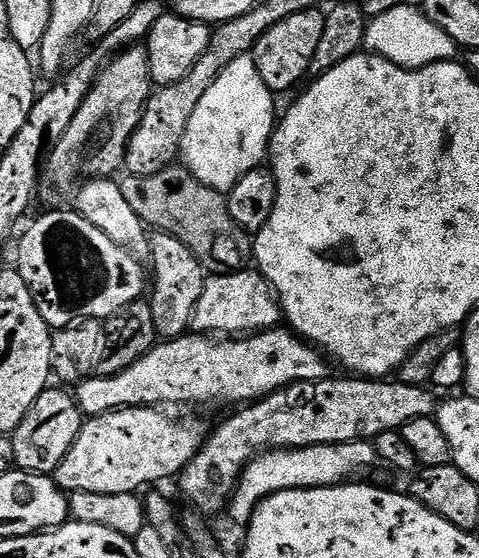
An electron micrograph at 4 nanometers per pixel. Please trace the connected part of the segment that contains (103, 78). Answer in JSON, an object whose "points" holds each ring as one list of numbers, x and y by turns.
{"points":[[130,47,117,54,99,74,79,111,75,111,71,127,50,148,43,165,44,184,46,181,57,189,65,189,98,177,112,178,113,172,125,164,129,140,141,122,150,92,148,52,141,47]]}

